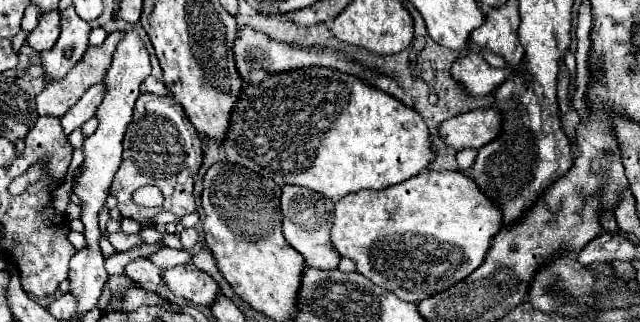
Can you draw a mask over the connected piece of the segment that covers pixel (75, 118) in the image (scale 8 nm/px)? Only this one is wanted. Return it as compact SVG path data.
M96 84L96 86L88 88L84 92L84 96L66 112L66 116L60 118L66 134L70 134L74 128L80 128L86 120L90 120L96 114L96 110L100 106L100 100L104 98L104 92L106 92L104 84Z

